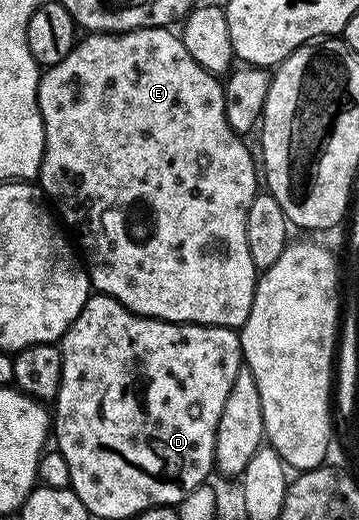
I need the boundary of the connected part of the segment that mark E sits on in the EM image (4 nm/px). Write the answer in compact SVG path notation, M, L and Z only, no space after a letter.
M150 26L120 34L91 32L83 36L87 38L80 37L76 41L75 47L69 56L65 56L65 60L61 60L61 64L48 66L42 71L39 79L39 111L43 117L45 144L37 182L53 206L55 201L54 209L57 214L59 209L60 214L58 217L63 217L75 229L79 237L77 246L85 259L87 275L98 293L108 294L143 318L159 318L163 322L181 322L193 326L241 328L251 311L257 281L253 256L249 256L249 236L245 236L245 216L249 216L249 204L253 204L260 189L261 178L257 173L256 159L255 162L251 159L251 150L243 143L246 141L235 134L233 128L229 128L229 120L225 120L224 83L201 68L193 56L189 56L189 48L185 48L182 37L173 31L165 26Z

